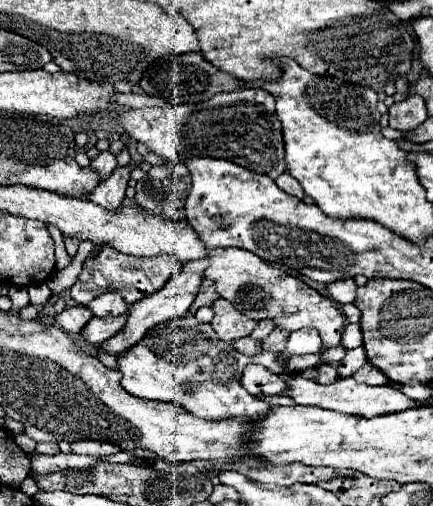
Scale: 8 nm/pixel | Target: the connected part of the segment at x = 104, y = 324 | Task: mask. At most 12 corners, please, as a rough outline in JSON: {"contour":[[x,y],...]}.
{"contour":[[126,316],[94,318],[82,330],[90,344],[100,344],[124,328]]}

